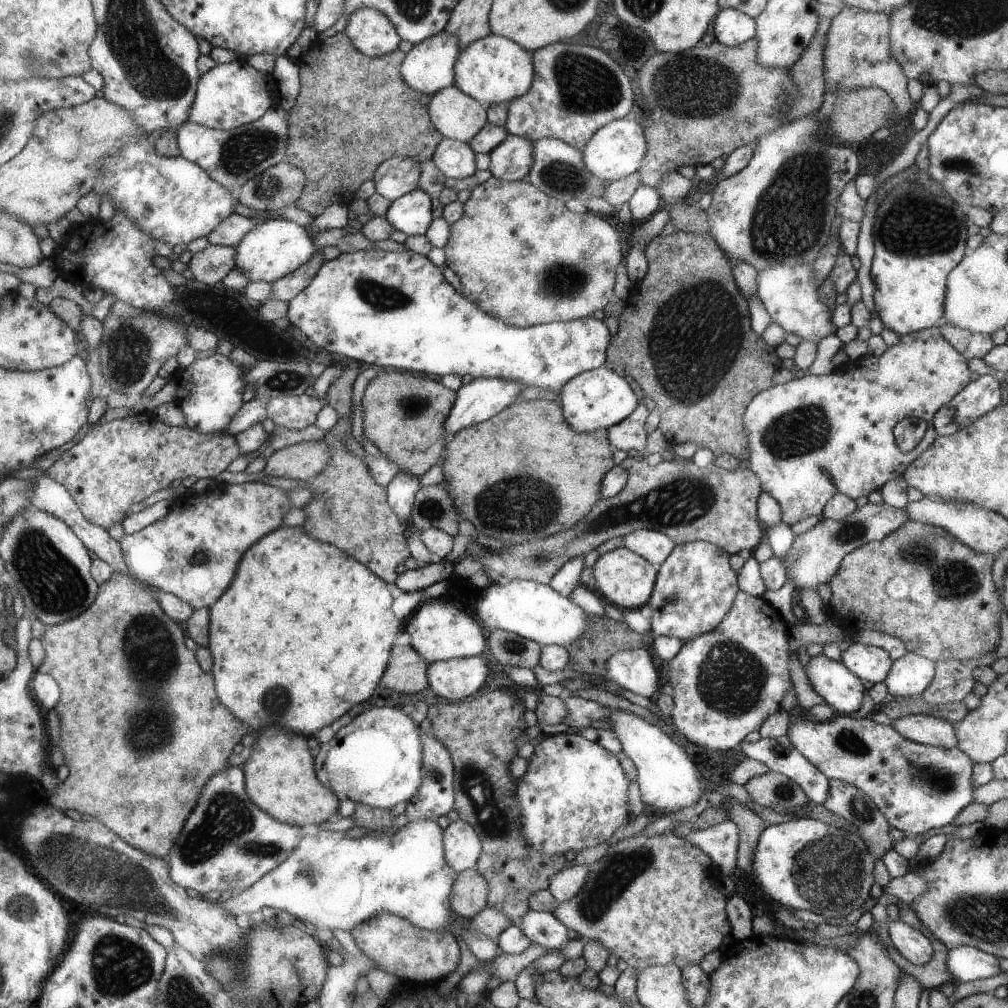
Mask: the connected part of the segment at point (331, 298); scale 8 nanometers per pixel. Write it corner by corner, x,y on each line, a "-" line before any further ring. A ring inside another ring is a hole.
380,249
361,250
351,254
340,254
336,259
326,262
319,270
317,276
310,286
307,286
301,294
289,305
288,319
300,332
305,334
317,347
324,348
326,351
335,354
341,354
344,357
359,361
361,363
377,365
391,370
405,371
409,373
419,372
433,374
440,378
445,375
462,376
470,375
472,378
503,378
503,380
513,380
519,382
523,389
526,387
535,387
547,389
559,394
559,391
565,384
584,371
589,371
595,367
601,367
607,358
609,345
609,330
602,320
595,320
592,316
585,316
576,320
566,322
551,322
532,325
529,327
518,328
505,324
499,318
488,316
476,303
468,300
462,293
455,292
453,287
445,281
443,276
443,266
435,266
427,256
415,254
413,250
401,250
401,252
390,252

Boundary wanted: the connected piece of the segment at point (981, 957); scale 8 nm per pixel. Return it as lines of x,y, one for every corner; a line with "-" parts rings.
953,946
946,955
946,971
955,983
987,979
1000,973
999,960
977,948

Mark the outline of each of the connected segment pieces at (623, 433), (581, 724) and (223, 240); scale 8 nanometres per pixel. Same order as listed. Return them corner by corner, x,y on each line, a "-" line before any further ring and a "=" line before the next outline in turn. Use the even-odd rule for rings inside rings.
642,405
637,406
627,418
611,426
607,432
612,448
625,451
630,455
642,451
647,441
645,430
643,430
643,422
647,416
647,408
=
569,696
563,700
563,704
567,708
563,723
578,730
590,727
591,722
609,720
612,713
611,709
579,696
=
231,214
231,218
219,224
219,228
213,230
213,234
209,234
208,241
213,246
227,246
236,248
245,236
253,232
256,228
253,219
245,218
241,214

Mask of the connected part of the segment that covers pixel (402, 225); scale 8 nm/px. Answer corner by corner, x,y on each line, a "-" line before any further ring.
417,188
392,202
387,220
407,237
425,236
433,224
433,198

